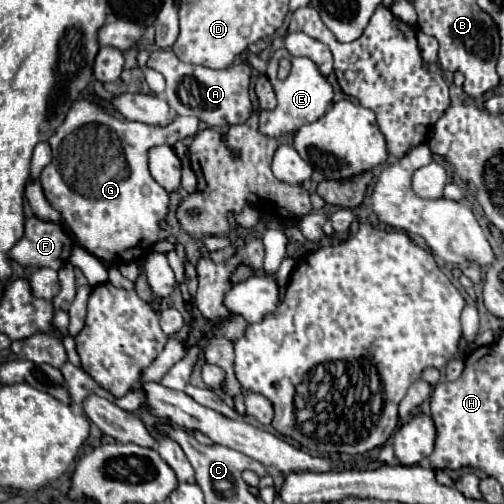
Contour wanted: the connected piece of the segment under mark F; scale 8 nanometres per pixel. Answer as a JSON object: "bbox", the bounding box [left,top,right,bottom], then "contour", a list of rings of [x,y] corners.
{"bbox":[10,215,72,269],"contour":[[[32,215],[26,219],[24,237],[10,249],[10,259],[20,265],[60,269],[68,261],[72,245],[62,225],[40,221]]]}

